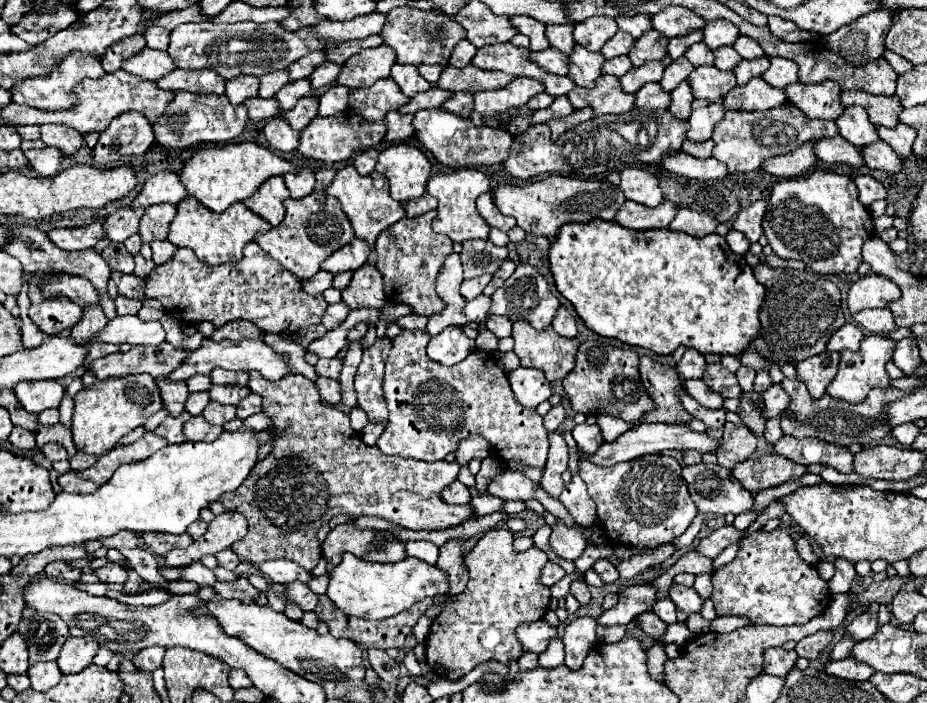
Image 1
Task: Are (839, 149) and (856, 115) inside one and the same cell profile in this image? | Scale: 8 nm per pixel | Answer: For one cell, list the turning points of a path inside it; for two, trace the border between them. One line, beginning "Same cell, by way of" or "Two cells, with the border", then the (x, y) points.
Two cells, with the border (839, 133), (843, 139), (848, 140), (850, 144), (853, 144), (856, 148), (860, 149)

